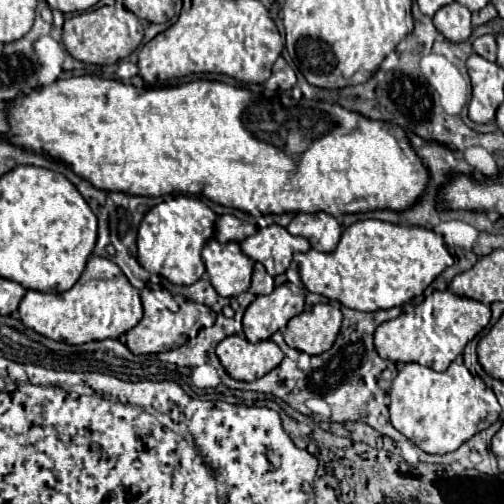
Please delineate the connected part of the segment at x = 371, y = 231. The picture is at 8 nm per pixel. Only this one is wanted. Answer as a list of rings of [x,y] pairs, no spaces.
[[[366,219],[346,227],[332,253],[310,249],[306,253],[296,253],[294,263],[310,293],[336,299],[348,309],[380,311],[420,297],[424,289],[454,263],[454,259],[444,239],[432,229]]]

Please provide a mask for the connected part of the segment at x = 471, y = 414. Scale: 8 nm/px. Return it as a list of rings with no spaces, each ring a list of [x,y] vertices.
[[[454,361],[446,371],[436,373],[430,367],[418,365],[418,363],[406,363],[400,373],[396,375],[392,389],[390,389],[390,423],[406,435],[414,445],[418,445],[426,453],[450,453],[456,451],[462,443],[466,443],[470,437],[474,437],[478,431],[488,429],[498,417],[500,417],[500,405],[490,387],[480,377],[474,377],[460,361]]]

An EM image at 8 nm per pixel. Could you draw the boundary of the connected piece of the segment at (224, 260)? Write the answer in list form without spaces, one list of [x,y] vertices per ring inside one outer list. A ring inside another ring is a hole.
[[[210,239],[202,249],[202,261],[212,287],[220,297],[238,297],[248,291],[254,261],[242,253],[238,243],[218,243]]]

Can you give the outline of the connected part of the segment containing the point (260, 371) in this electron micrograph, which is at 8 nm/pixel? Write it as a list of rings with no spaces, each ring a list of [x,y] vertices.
[[[230,335],[220,341],[216,355],[226,373],[238,381],[256,381],[284,359],[282,349],[270,339],[248,343],[244,335]]]

